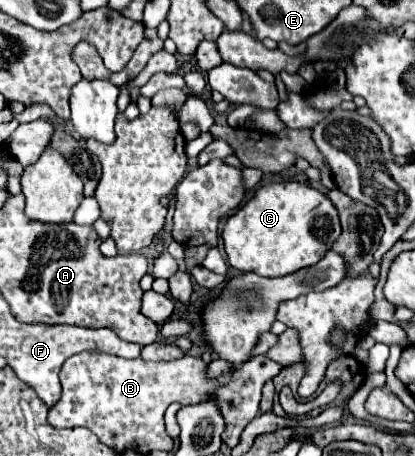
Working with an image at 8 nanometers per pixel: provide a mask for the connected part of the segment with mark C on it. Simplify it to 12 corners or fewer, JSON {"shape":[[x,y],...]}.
{"shape":[[269,183],[223,229],[237,271],[315,265],[339,213],[307,183]]}

